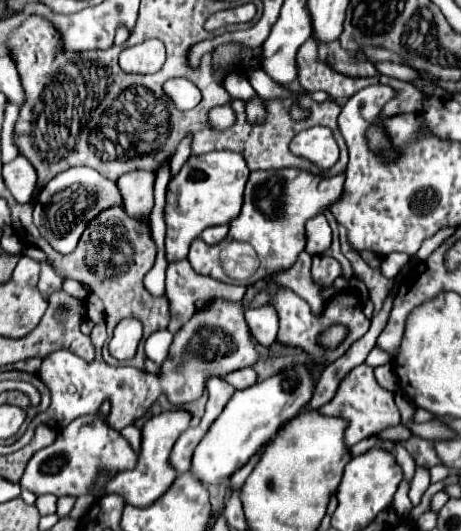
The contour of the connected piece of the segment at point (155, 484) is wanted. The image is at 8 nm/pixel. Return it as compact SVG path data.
M171 410L171 412L161 412L159 416L153 416L145 422L143 426L143 442L141 442L141 454L137 460L135 470L119 474L119 478L111 480L111 486L107 486L107 492L119 494L125 498L125 504L137 506L137 508L147 508L153 502L157 502L175 482L177 470L171 466L171 448L177 442L177 438L189 428L191 414L185 410Z

